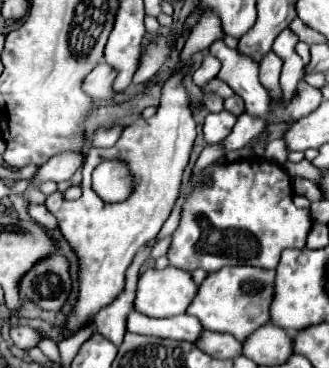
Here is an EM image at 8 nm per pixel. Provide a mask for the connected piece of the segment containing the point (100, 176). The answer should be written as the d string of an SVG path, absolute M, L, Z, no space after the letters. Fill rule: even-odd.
M109 159L93 171L91 187L105 203L121 203L133 193L135 177L125 161Z

